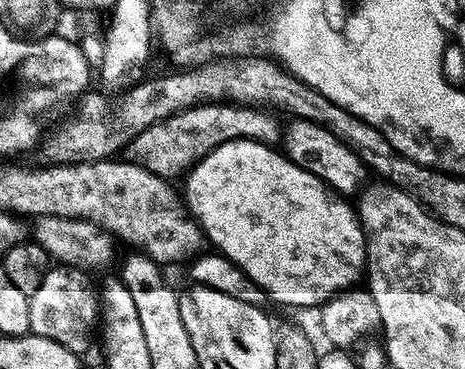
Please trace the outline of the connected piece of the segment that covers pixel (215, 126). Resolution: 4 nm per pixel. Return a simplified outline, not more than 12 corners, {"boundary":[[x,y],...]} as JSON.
{"boundary":[[197,104],[137,133],[128,156],[181,177],[224,142],[277,145],[265,107]]}

